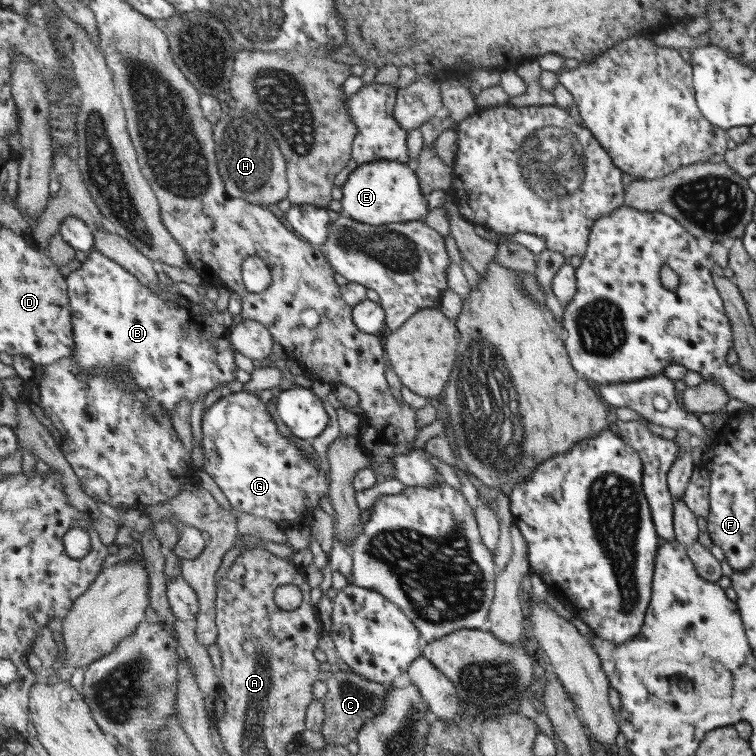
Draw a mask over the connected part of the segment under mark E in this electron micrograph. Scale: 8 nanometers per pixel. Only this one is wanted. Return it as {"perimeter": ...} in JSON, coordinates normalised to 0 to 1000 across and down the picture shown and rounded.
{"perimeter":[[[501,210],[470,224],[452,247],[451,282],[493,298],[561,291],[567,272],[560,258],[552,230],[526,212]]]}

